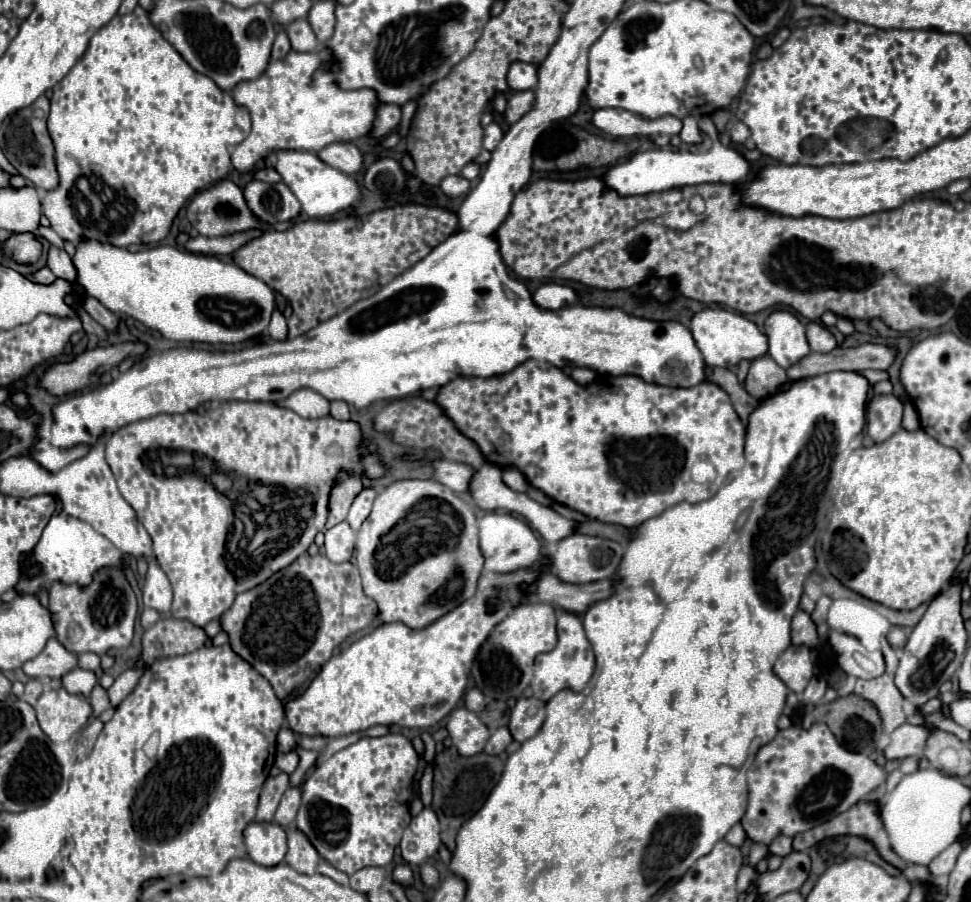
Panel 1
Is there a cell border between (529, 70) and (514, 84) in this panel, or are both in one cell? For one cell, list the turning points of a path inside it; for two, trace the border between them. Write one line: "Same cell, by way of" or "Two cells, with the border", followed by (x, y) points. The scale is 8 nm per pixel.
Same cell, by way of (526, 79)

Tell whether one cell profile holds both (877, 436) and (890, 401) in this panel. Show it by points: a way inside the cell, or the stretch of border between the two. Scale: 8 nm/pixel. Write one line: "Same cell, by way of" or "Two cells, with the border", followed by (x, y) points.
Same cell, by way of (878, 436), (890, 426), (890, 418)

